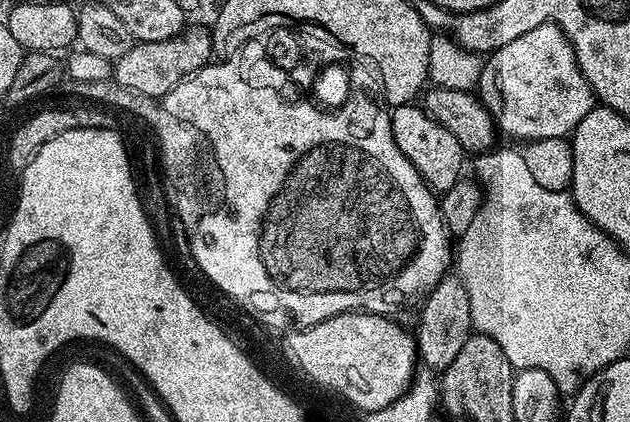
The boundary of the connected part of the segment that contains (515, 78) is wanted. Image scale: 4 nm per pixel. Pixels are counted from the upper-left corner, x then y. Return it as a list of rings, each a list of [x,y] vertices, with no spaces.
[[[553,23],[539,25],[531,29],[531,33],[523,33],[523,37],[515,37],[515,41],[492,52],[484,60],[475,91],[482,105],[493,115],[494,124],[504,134],[506,131],[511,138],[522,141],[572,136],[579,121],[583,121],[583,117],[587,117],[589,110],[595,106],[593,90],[579,69],[569,38]]]

